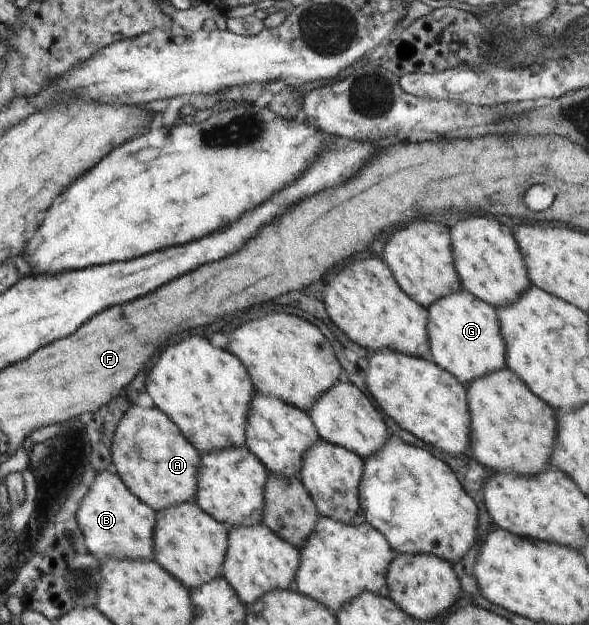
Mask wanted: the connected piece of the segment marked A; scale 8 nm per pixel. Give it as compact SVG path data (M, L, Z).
M131 406L123 420L117 426L115 440L111 445L112 462L117 467L117 474L123 484L141 502L149 505L155 512L188 503L196 498L198 489L198 472L200 471L201 454L179 430L179 427L157 407L144 408Z

